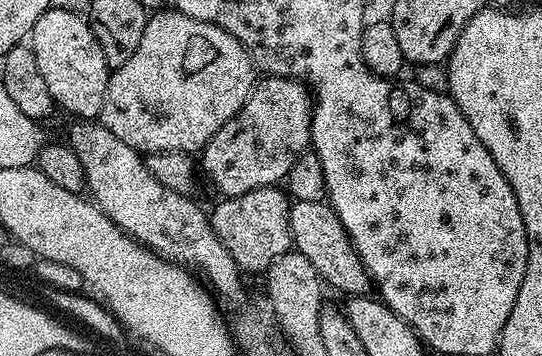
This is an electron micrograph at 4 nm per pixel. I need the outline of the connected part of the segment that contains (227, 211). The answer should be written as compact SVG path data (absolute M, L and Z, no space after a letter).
M281 187L254 189L239 196L227 196L218 201L220 202L215 206L214 212L212 208L209 213L210 224L243 273L265 273L270 263L280 258L280 254L291 251L290 206L292 200Z

